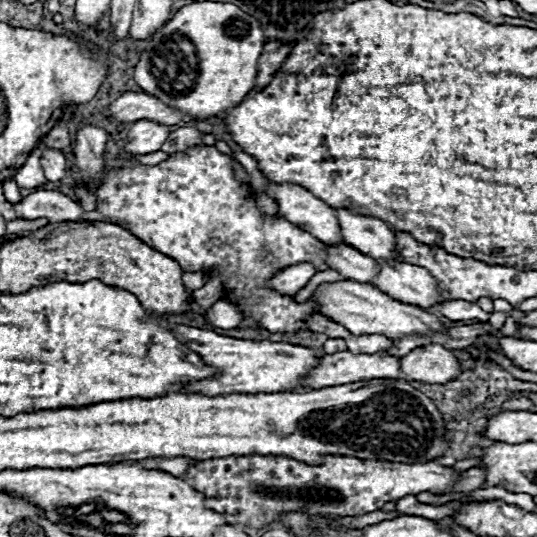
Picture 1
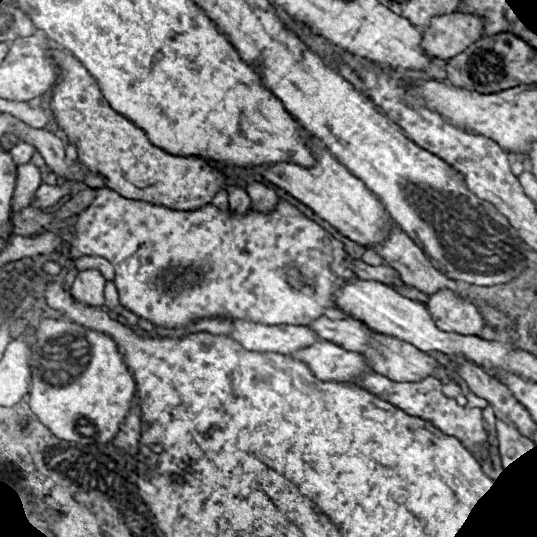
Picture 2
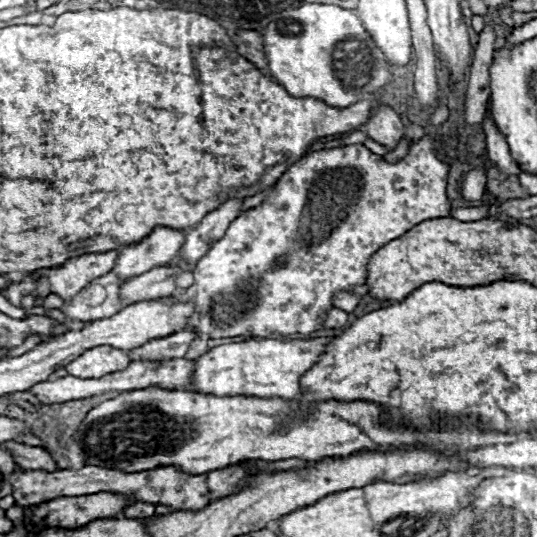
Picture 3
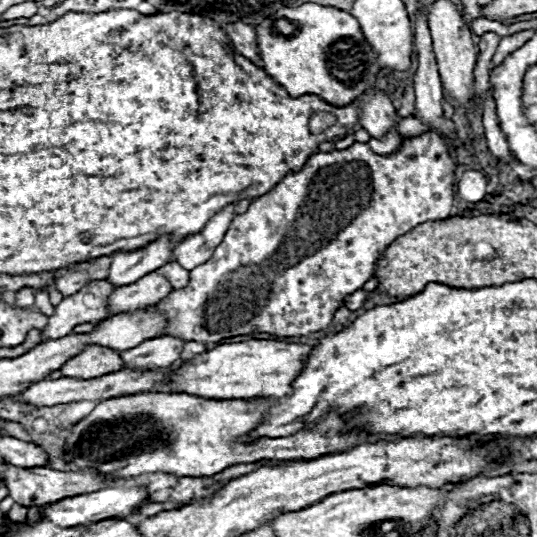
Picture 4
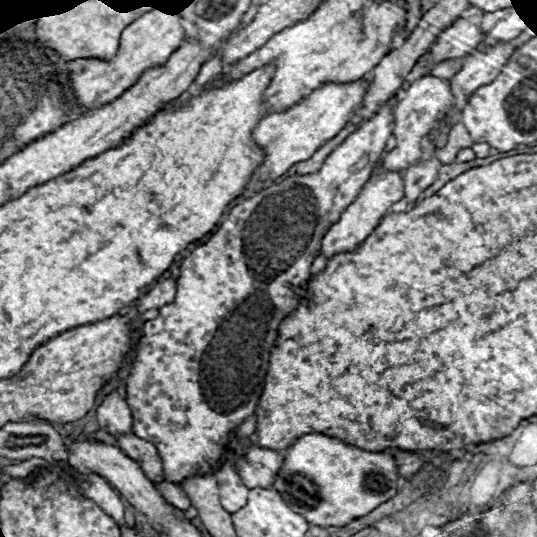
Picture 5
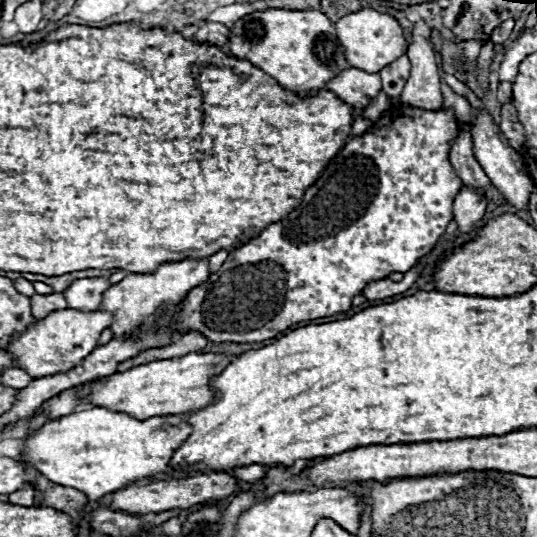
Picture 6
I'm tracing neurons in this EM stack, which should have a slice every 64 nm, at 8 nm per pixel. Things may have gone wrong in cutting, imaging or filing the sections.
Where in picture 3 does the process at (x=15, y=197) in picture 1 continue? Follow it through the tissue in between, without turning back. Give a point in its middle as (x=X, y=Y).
(x=532, y=183)

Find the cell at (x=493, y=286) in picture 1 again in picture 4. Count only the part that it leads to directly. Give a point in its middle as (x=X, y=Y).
(x=73, y=279)

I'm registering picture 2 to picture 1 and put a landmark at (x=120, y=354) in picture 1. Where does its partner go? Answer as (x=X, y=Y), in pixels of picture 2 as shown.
(x=219, y=105)

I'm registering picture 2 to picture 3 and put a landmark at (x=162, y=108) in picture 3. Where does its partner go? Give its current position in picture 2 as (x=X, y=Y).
(x=237, y=459)

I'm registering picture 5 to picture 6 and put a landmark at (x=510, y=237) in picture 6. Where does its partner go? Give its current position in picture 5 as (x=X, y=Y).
(x=62, y=397)

